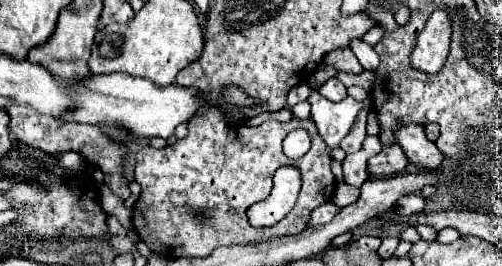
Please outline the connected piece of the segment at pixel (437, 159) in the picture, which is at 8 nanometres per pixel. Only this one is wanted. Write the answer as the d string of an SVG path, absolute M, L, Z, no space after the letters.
M407 124L397 128L395 132L397 144L403 148L409 162L419 170L435 170L443 162L443 154L437 150L437 146L425 136L425 130L421 124Z

